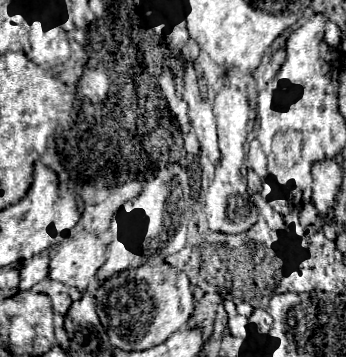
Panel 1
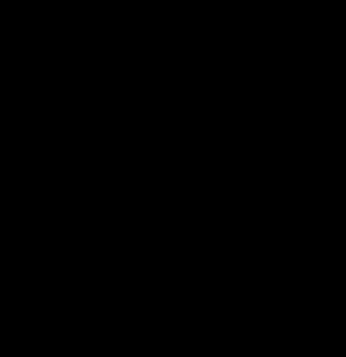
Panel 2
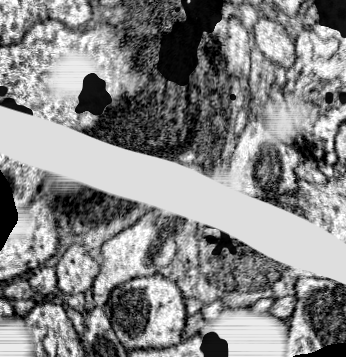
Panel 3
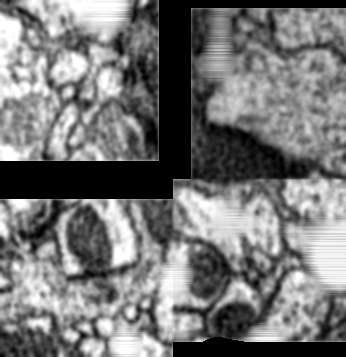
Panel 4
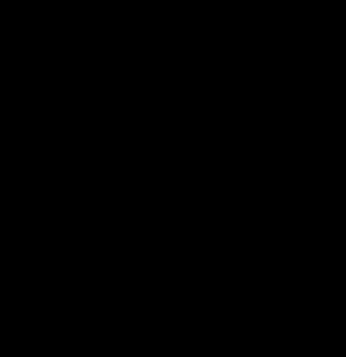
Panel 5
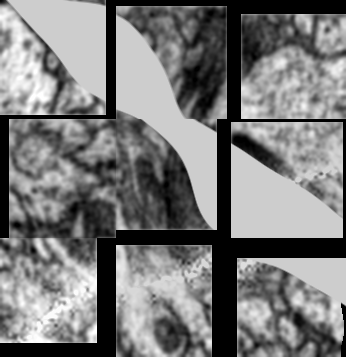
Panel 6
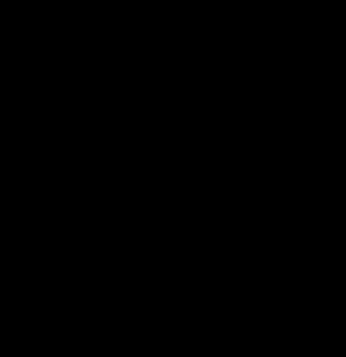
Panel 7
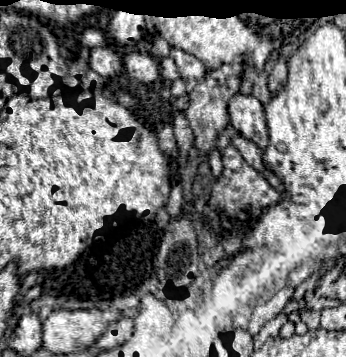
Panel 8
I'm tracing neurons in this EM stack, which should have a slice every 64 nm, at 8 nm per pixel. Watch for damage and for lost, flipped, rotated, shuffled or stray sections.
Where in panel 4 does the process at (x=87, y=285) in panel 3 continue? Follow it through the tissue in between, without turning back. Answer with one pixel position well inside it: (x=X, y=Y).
(x=259, y=224)

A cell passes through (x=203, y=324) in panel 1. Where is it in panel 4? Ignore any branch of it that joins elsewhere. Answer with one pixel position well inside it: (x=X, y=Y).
(x=144, y=321)

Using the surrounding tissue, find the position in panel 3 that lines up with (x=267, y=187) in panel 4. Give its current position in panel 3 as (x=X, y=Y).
(x=64, y=242)

